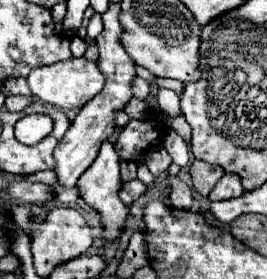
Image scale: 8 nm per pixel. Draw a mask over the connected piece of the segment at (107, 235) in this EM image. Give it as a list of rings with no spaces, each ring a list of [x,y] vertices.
[[[103,142],[99,156],[95,158],[95,162],[83,172],[83,176],[77,182],[79,194],[81,198],[99,212],[101,216],[101,226],[103,226],[103,240],[105,242],[115,242],[121,234],[121,230],[125,230],[125,222],[129,216],[129,208],[121,202],[119,198],[119,186],[121,186],[121,176],[119,176],[119,156],[115,152],[115,148],[111,146],[111,142]]]

